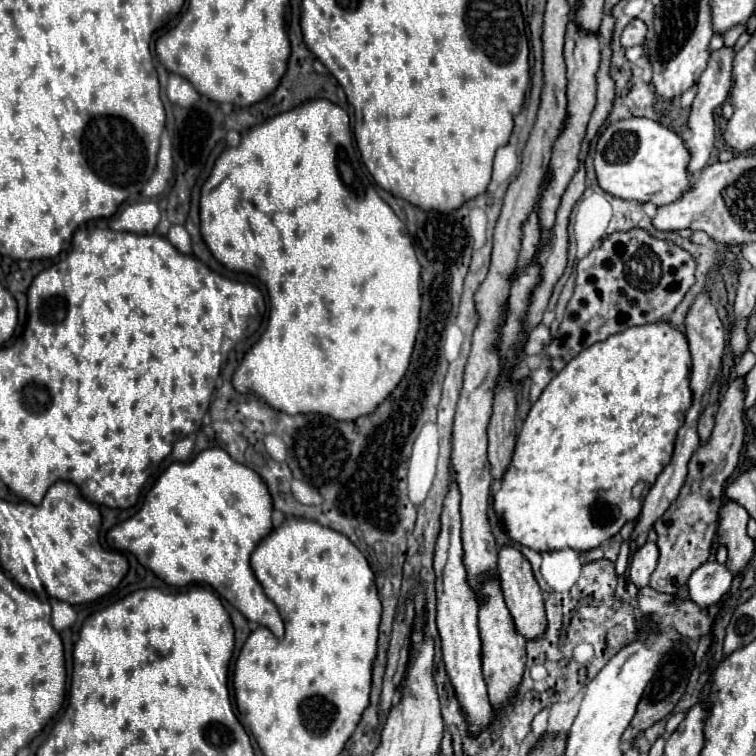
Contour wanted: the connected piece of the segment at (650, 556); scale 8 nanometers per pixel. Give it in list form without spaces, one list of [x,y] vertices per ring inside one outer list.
[[[645,543],[641,549],[637,549],[631,555],[629,561],[629,579],[641,589],[649,585],[649,577],[653,573],[653,569],[657,567],[657,559],[659,559],[659,551],[655,543]]]

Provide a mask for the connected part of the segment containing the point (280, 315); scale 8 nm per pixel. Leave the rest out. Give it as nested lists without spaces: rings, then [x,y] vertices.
[[[327,99],[307,101],[301,107],[281,113],[263,125],[257,125],[243,133],[239,147],[229,147],[215,161],[215,167],[201,189],[201,235],[207,243],[211,255],[235,273],[247,273],[257,277],[269,293],[271,299],[271,319],[261,335],[261,339],[249,349],[241,365],[233,375],[233,387],[239,393],[255,393],[267,401],[277,411],[287,415],[319,413],[323,417],[333,417],[337,421],[355,421],[363,415],[371,415],[401,383],[411,363],[411,353],[415,347],[415,337],[419,331],[419,309],[421,309],[421,265],[415,257],[411,237],[405,223],[393,213],[393,209],[375,193],[369,173],[363,169],[355,147],[349,125],[349,115],[335,103]]]

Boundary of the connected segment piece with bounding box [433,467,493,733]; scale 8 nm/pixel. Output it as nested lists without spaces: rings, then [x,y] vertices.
[[[455,469],[451,471],[451,483],[449,491],[443,503],[441,513],[441,531],[435,543],[435,589],[437,589],[437,629],[441,635],[441,649],[443,649],[443,661],[445,669],[449,673],[449,679],[455,687],[457,699],[469,719],[469,729],[473,733],[481,731],[485,723],[489,723],[489,715],[493,715],[493,707],[487,697],[487,685],[481,673],[481,639],[477,629],[477,595],[473,593],[469,581],[467,581],[467,567],[463,563],[463,541],[461,541],[461,495],[455,481]]]

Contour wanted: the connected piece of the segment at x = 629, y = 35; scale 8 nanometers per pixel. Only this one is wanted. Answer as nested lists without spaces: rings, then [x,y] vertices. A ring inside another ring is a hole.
[[[633,19],[633,21],[625,27],[625,31],[623,31],[623,35],[621,35],[621,45],[623,45],[625,49],[635,47],[635,45],[643,45],[643,43],[645,43],[645,35],[647,35],[647,25],[645,25],[641,19]]]

